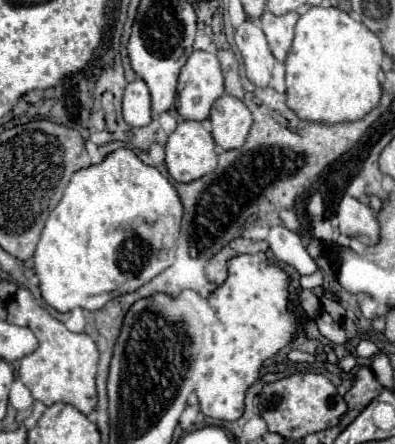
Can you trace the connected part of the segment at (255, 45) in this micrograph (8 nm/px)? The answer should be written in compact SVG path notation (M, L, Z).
M246 20L240 28L236 28L236 46L242 54L246 76L258 88L266 88L272 76L272 68L276 58L272 56L266 36L256 20Z

